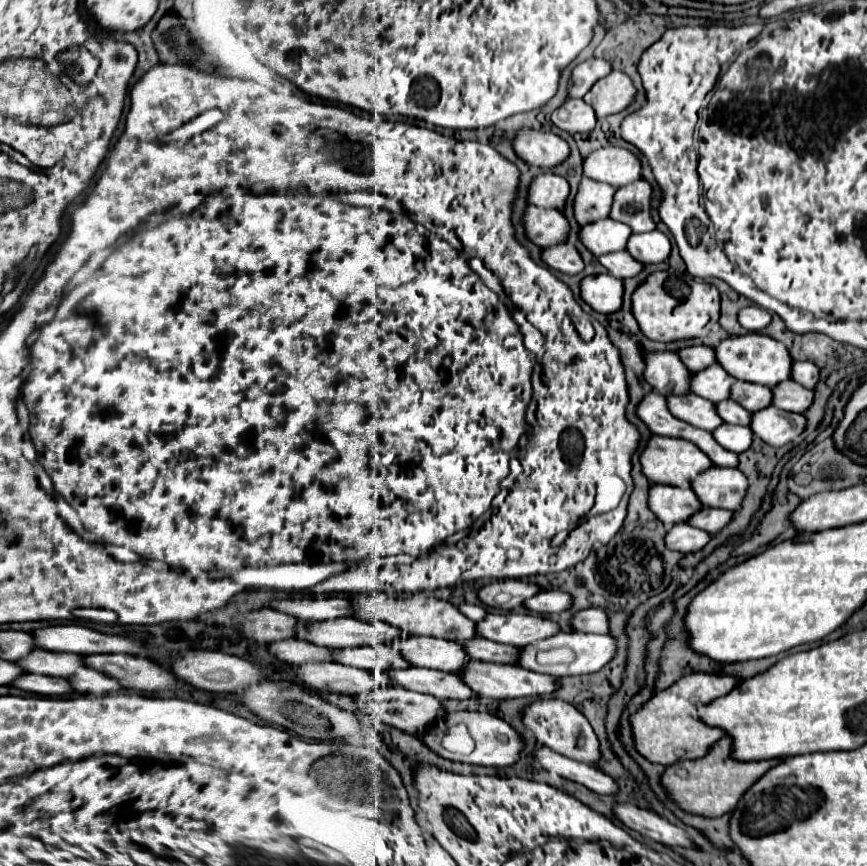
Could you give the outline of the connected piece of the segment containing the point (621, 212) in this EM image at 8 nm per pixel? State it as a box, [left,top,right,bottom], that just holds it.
[609,179,655,233]

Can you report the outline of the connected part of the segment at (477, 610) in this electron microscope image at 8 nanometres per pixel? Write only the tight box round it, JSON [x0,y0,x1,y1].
[459,605,487,623]

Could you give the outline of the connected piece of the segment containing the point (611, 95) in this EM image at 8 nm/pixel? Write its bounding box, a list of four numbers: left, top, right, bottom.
[583,71,635,117]

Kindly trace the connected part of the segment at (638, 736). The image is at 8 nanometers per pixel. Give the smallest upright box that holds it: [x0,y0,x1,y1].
[629,673,739,765]

